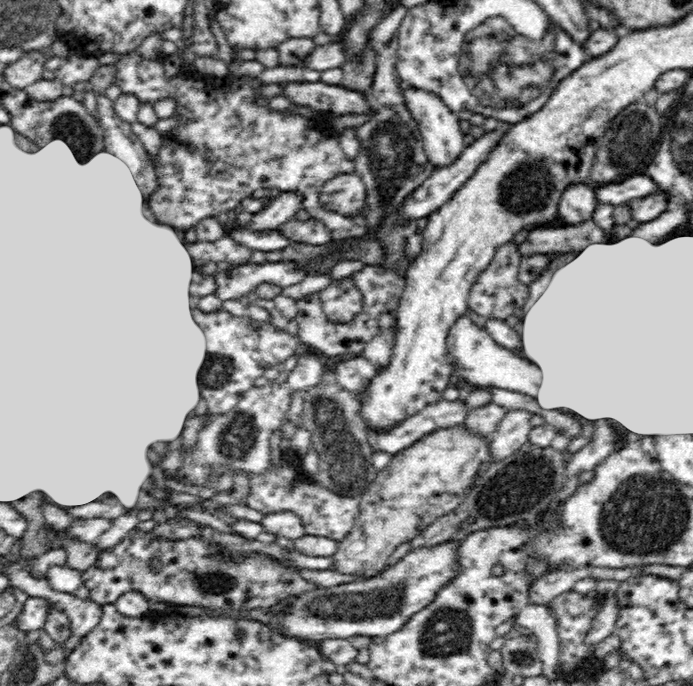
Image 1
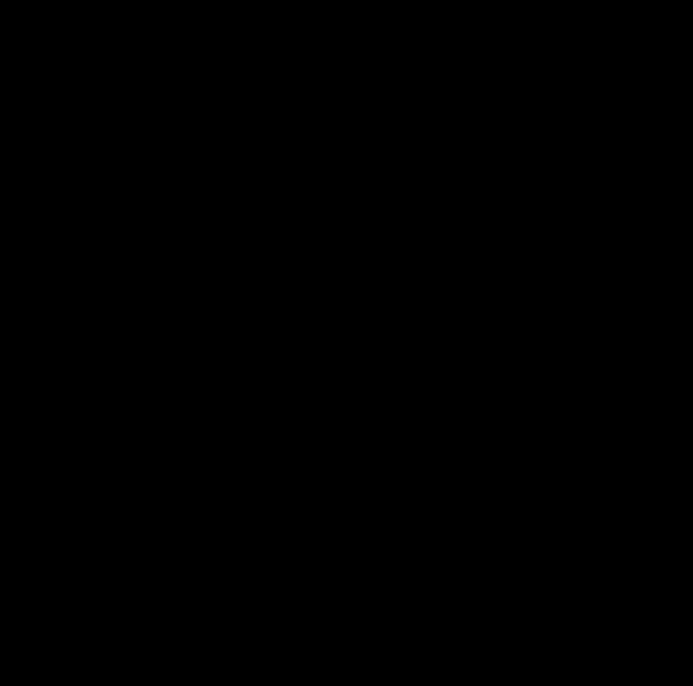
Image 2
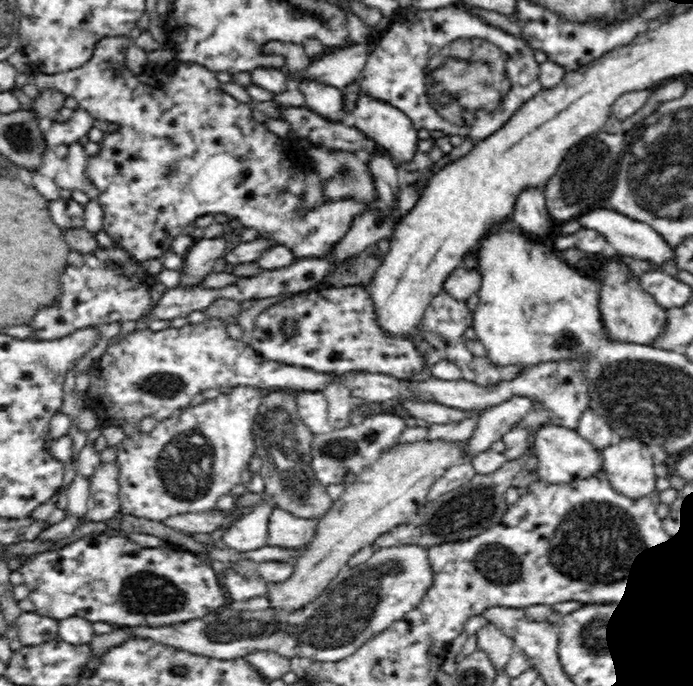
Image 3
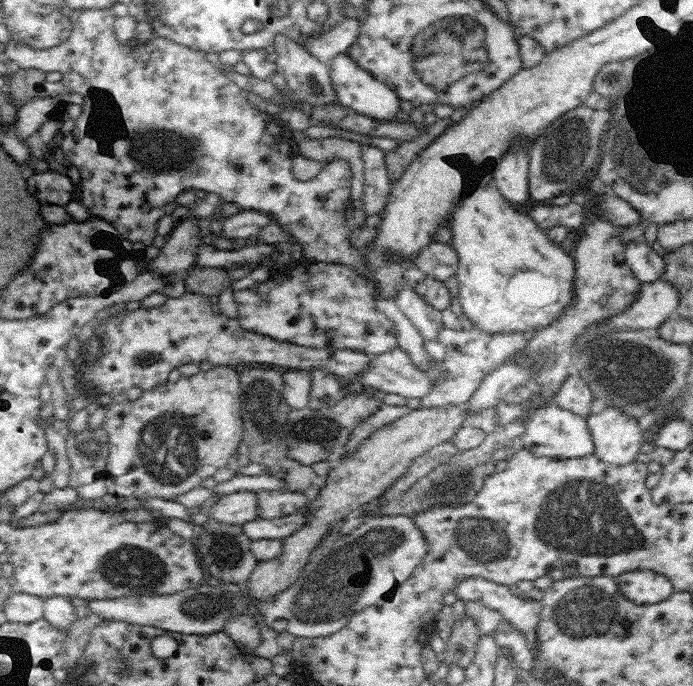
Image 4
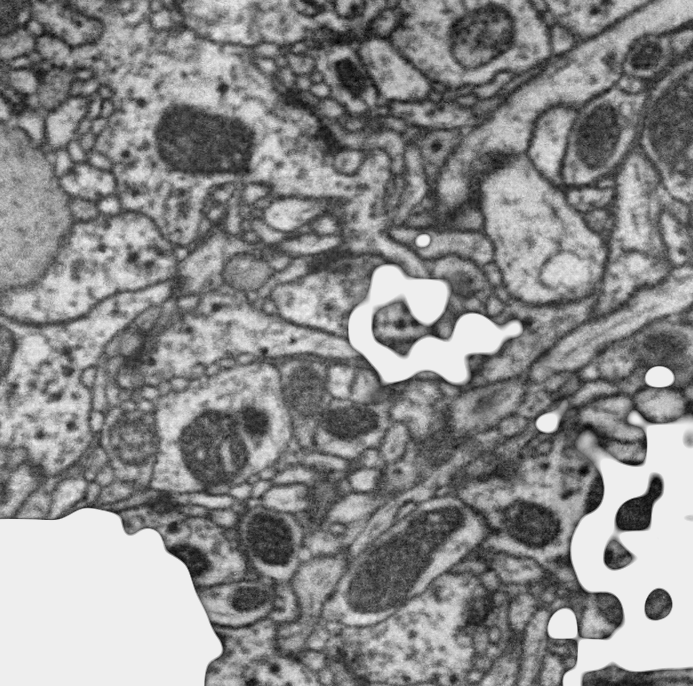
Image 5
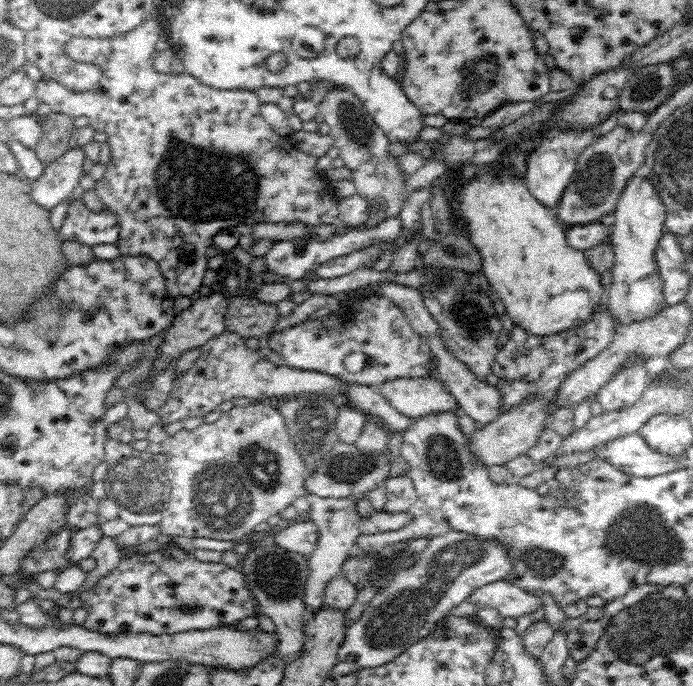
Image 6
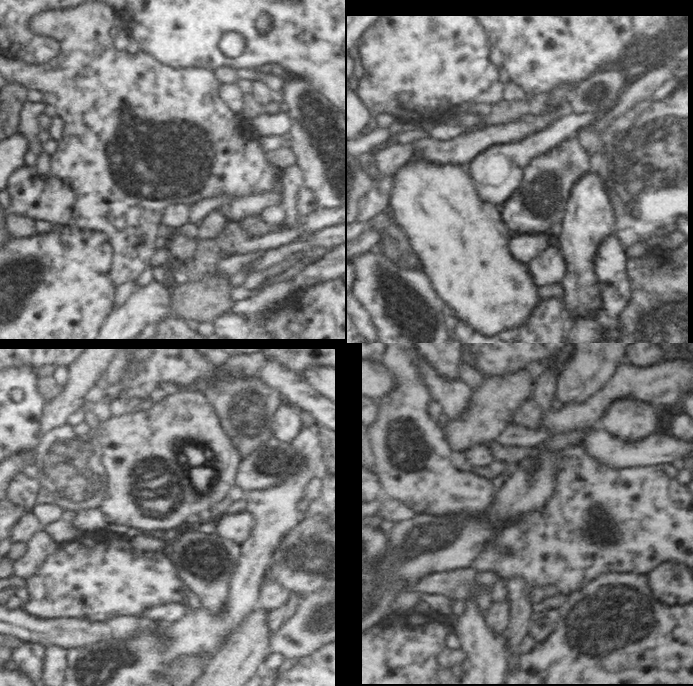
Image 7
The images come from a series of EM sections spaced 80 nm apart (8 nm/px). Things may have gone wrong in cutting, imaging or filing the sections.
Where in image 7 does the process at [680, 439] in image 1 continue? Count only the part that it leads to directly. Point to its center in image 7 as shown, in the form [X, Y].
[628, 418]

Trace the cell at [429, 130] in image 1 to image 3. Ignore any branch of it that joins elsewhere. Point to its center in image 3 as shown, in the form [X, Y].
[392, 128]

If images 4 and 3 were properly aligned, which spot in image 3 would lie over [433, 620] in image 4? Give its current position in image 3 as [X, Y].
[448, 641]

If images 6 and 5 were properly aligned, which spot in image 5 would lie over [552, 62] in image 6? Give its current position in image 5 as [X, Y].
[552, 22]

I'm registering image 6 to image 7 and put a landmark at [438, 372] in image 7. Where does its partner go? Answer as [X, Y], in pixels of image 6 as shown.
[474, 382]

